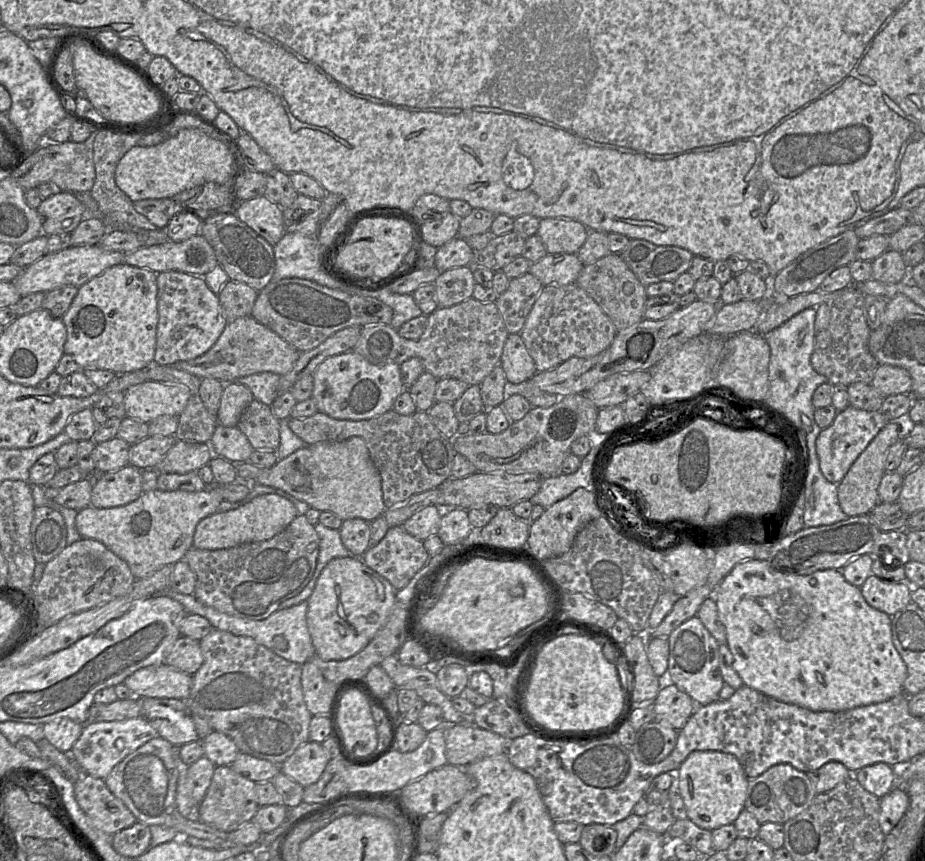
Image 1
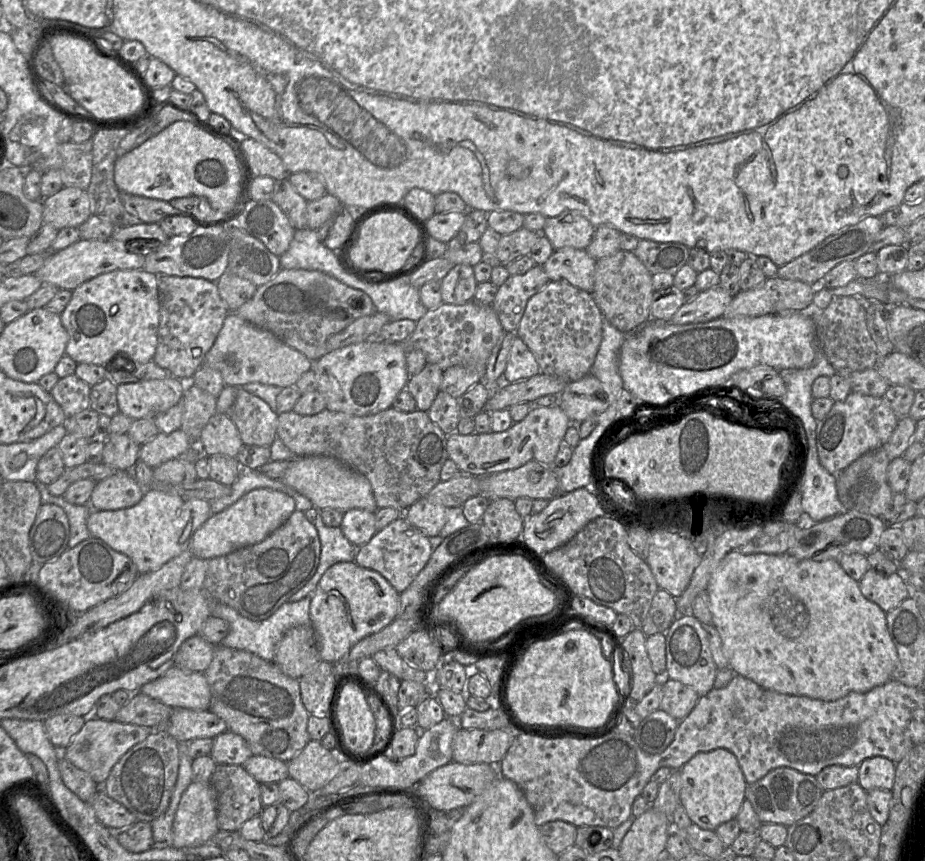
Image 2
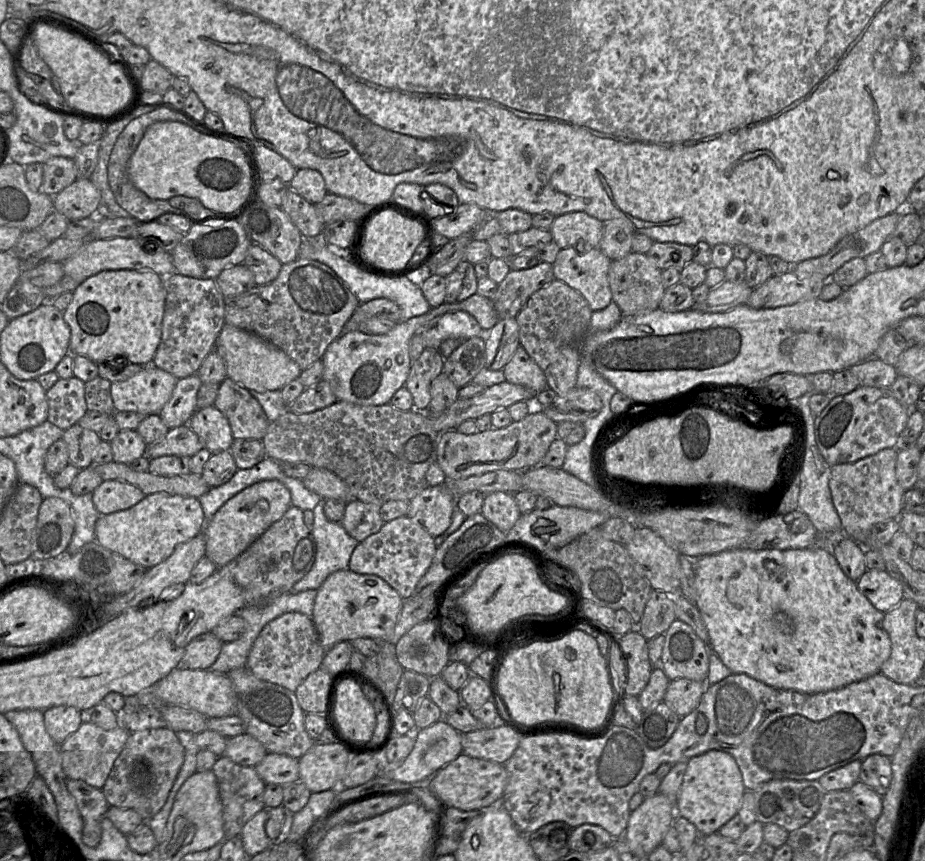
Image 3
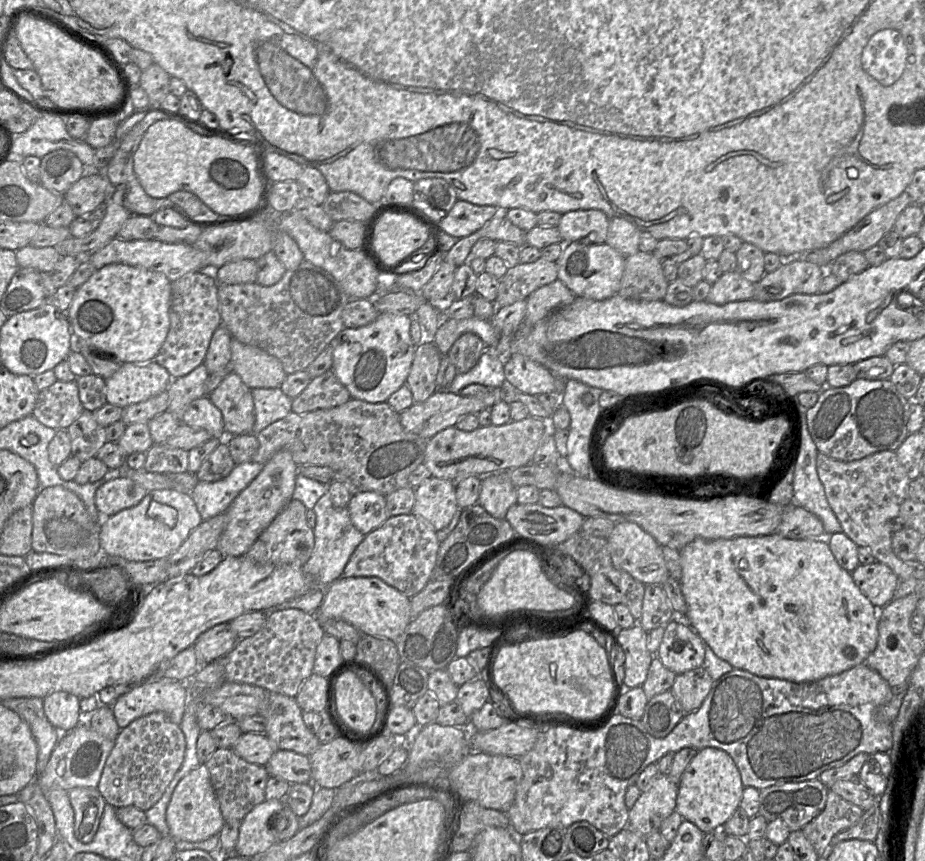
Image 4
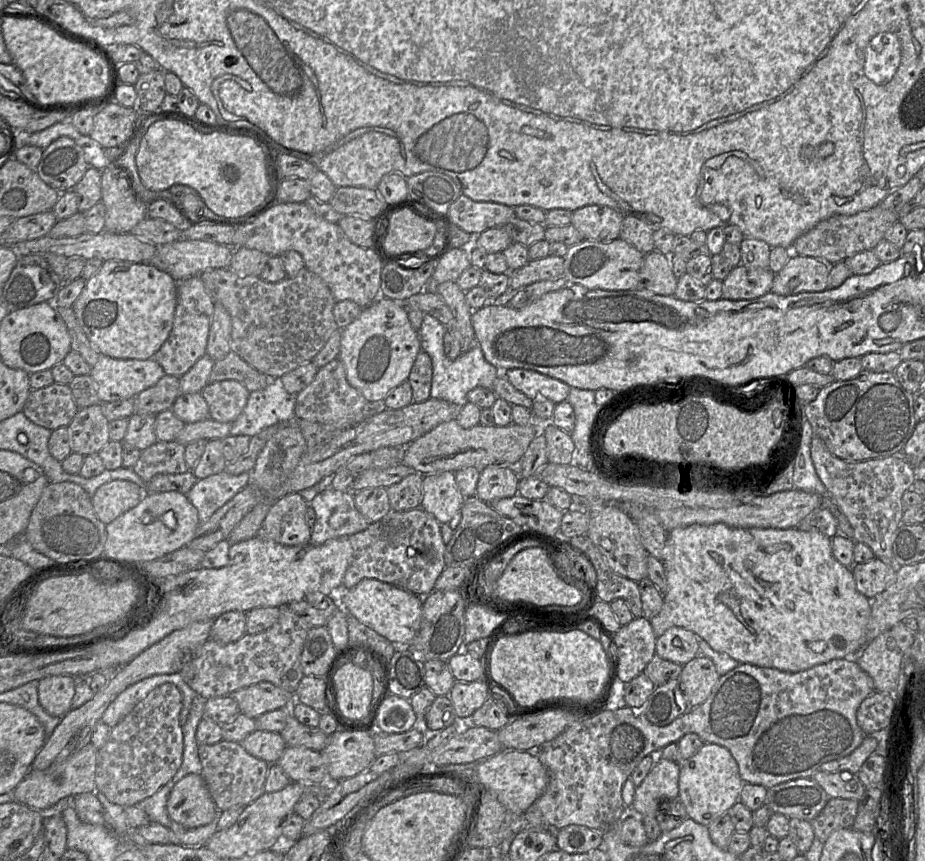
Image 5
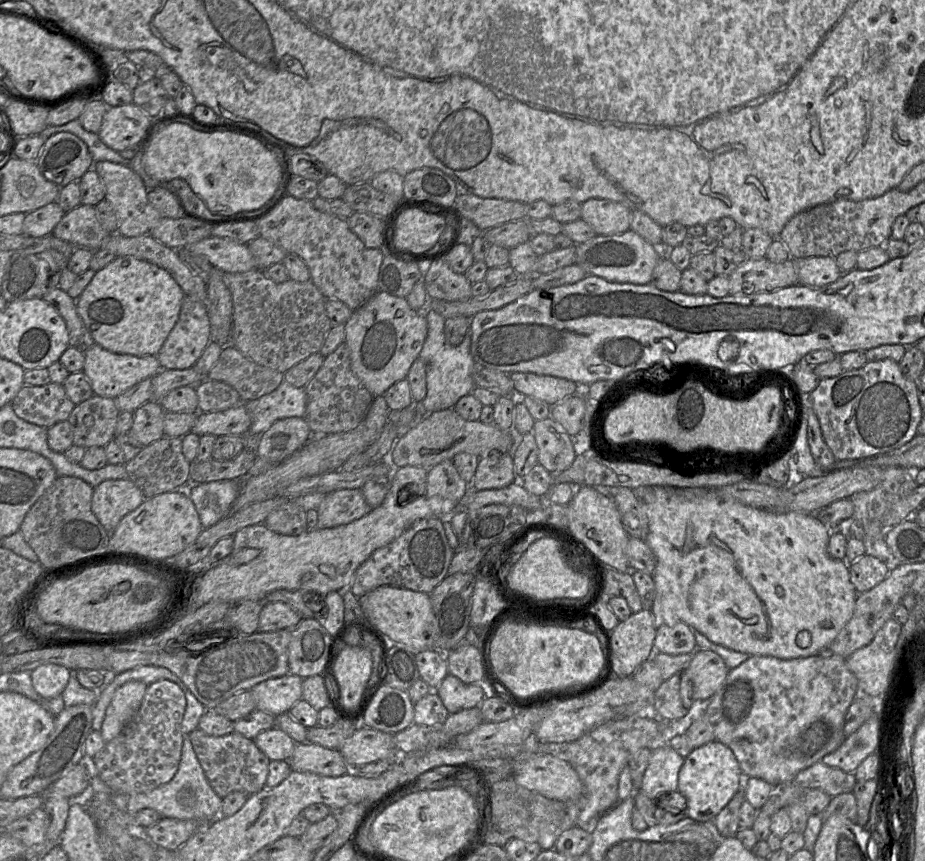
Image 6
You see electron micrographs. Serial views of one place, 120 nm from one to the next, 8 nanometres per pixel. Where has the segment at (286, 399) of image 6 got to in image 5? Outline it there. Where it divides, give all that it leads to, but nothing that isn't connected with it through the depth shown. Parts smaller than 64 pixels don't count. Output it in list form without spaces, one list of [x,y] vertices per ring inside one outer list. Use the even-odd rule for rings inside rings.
[[[272,379],[262,390],[250,393],[246,406],[231,423],[230,435],[253,437],[275,424],[295,420],[296,395],[285,390],[279,379]]]

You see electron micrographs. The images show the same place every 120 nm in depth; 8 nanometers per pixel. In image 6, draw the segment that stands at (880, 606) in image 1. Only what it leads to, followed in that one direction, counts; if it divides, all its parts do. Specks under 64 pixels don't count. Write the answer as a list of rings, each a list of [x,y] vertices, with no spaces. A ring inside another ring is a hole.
[[[863,555],[849,565],[850,581],[858,594],[867,592],[881,583],[891,567],[876,557]]]

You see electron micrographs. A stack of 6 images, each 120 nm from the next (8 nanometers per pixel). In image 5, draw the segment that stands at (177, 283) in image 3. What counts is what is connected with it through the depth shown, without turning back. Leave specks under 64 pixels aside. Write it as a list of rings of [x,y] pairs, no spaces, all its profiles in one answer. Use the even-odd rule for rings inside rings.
[[[193,276],[178,282],[173,327],[166,341],[153,357],[167,375],[182,377],[206,354],[214,303],[200,276]]]

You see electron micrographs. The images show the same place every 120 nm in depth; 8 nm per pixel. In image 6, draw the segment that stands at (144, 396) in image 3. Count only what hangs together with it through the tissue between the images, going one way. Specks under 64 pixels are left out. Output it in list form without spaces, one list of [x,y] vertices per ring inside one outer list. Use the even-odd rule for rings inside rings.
[[[88,341],[82,349],[85,355],[83,373],[89,379],[94,394],[98,396],[116,398],[140,381],[152,378],[162,369],[157,356],[113,353],[91,341]]]

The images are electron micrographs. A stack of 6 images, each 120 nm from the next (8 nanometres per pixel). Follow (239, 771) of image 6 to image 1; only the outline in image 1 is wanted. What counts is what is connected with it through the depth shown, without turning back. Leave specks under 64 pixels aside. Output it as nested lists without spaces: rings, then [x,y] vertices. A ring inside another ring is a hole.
[[[216,766],[206,795],[196,809],[196,817],[229,833],[251,821],[259,807],[254,781],[237,773],[230,766]]]

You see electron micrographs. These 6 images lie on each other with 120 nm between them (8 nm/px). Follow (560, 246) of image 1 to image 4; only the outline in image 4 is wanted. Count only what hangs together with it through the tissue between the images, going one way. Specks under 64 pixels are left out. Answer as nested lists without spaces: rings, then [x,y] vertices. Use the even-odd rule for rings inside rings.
[[[574,210],[562,215],[557,228],[562,243],[606,243],[610,218],[601,210]]]

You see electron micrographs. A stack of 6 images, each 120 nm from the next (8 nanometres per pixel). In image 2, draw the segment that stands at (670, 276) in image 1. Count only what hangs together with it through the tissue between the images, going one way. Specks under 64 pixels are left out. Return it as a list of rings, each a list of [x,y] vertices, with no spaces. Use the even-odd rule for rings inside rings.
[[[640,239],[633,253],[652,275],[661,272],[675,275],[687,263],[690,248],[680,242]]]

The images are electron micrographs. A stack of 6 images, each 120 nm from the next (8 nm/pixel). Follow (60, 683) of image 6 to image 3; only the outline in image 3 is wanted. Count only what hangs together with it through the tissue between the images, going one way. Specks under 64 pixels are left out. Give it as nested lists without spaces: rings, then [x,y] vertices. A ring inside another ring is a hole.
[[[61,705],[45,709],[43,718],[47,733],[59,745],[82,724],[81,711],[72,706]]]

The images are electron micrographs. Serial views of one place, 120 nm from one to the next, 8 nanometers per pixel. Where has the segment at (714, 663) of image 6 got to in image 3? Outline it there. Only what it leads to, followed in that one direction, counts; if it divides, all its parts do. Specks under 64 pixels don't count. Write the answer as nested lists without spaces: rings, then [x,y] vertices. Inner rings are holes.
[[[690,679],[670,680],[663,701],[681,718],[691,713],[706,690],[706,682]]]

